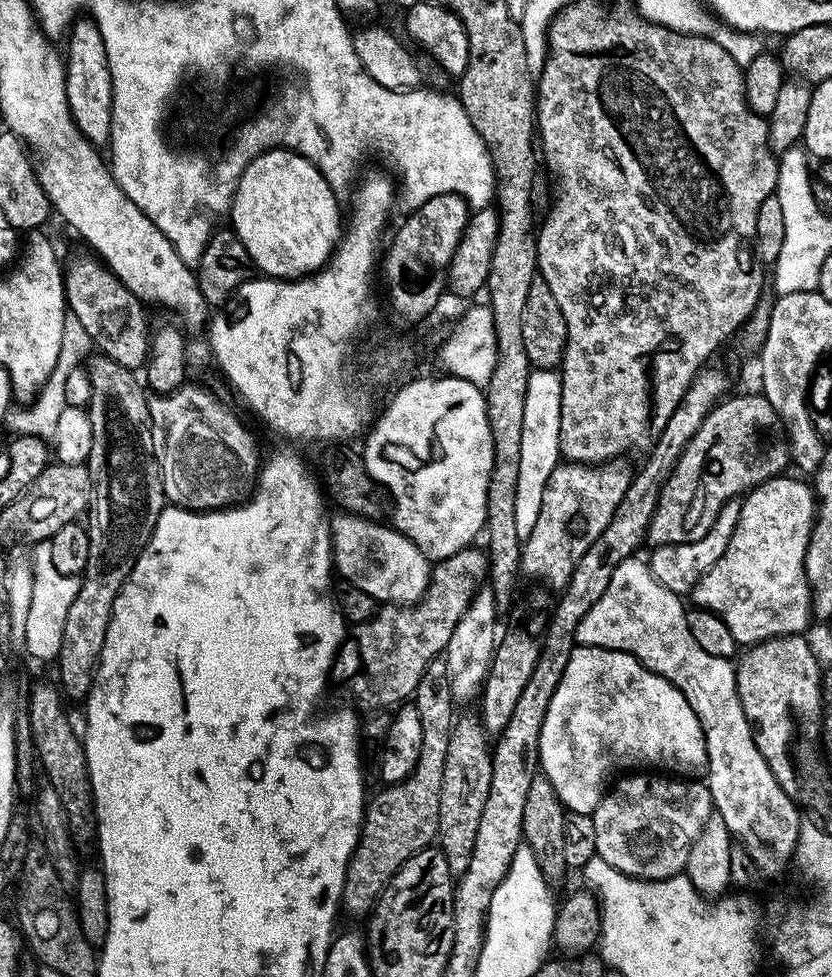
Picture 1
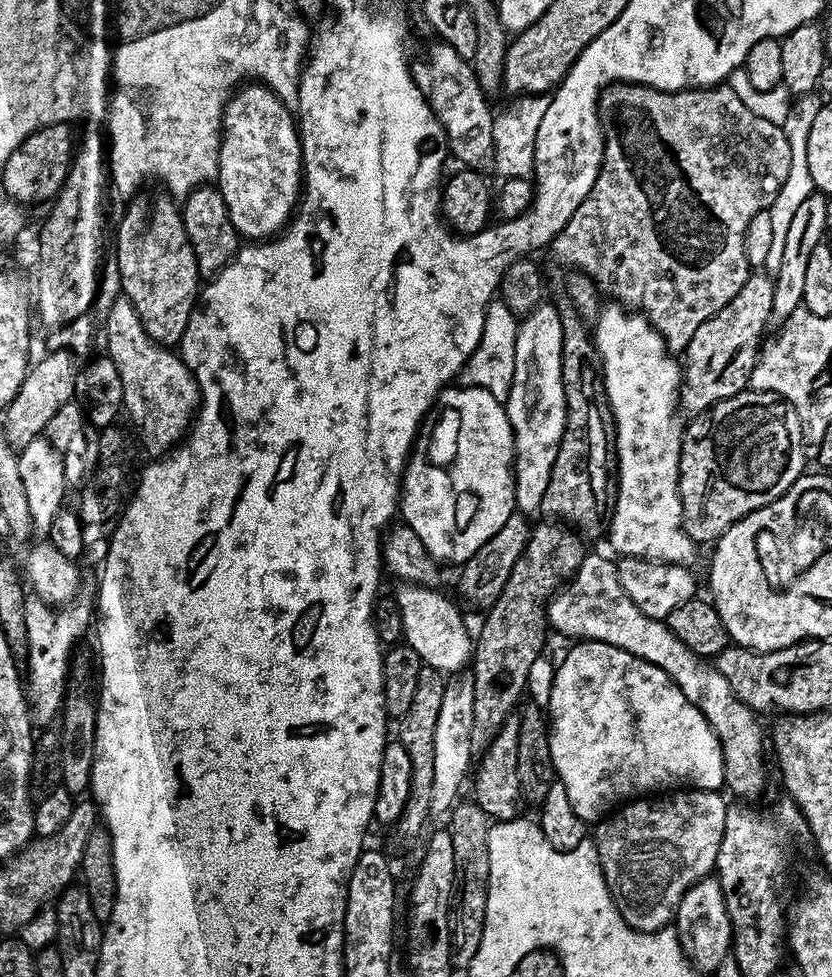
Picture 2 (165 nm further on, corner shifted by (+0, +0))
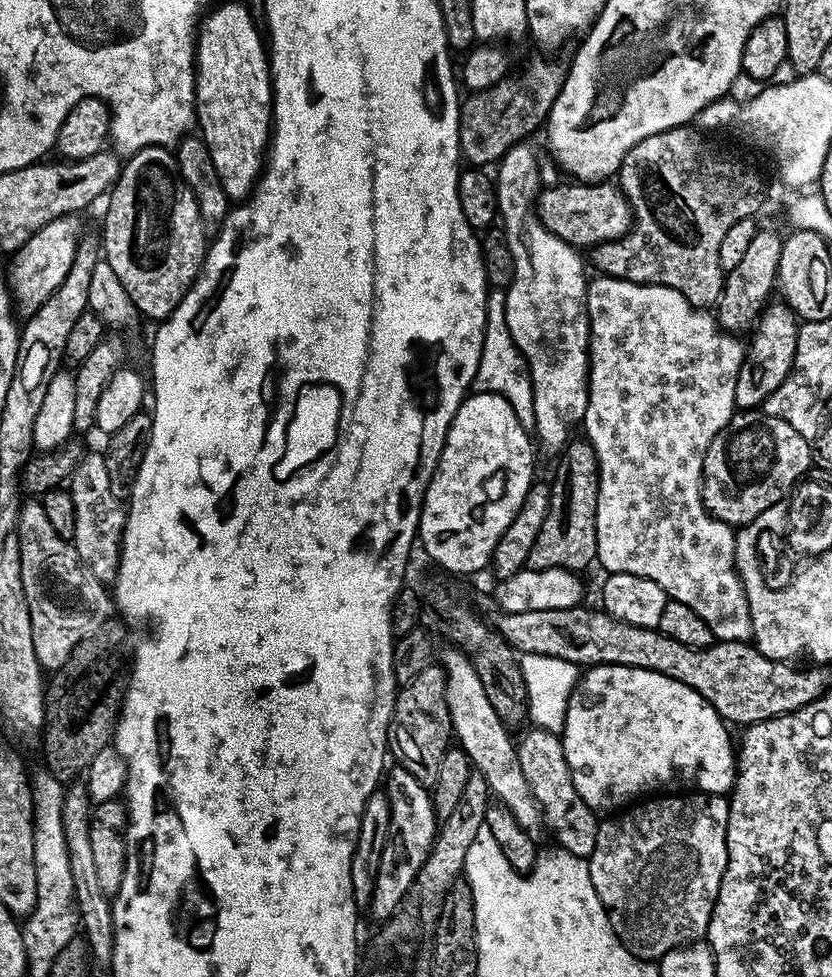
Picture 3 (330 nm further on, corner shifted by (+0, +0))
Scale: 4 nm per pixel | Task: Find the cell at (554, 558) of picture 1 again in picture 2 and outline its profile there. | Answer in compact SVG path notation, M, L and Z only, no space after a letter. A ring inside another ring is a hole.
M560 522L544 523L548 524L540 524L537 528L535 525L529 531L528 545L522 550L518 562L514 562L514 570L510 570L510 578L506 578L502 594L496 599L496 603L487 609L485 616L488 617L485 618L480 633L475 633L474 636L474 651L470 661L474 686L474 730L470 730L470 746L476 754L483 754L488 749L498 730L517 711L521 703L520 695L523 697L528 687L530 666L534 666L534 662L541 659L544 631L549 631L550 628L546 605L550 598L556 595L561 585L575 576L586 555L585 541L571 527Z

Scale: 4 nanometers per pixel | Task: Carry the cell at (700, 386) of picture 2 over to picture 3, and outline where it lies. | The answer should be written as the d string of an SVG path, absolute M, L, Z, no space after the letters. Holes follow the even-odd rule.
M761 227L754 234L738 266L734 266L734 270L727 272L724 277L724 291L718 301L718 323L721 328L740 334L743 328L753 327L754 321L769 303L772 290L774 292L777 287L778 258L782 254L783 245L781 233L776 233L772 228Z

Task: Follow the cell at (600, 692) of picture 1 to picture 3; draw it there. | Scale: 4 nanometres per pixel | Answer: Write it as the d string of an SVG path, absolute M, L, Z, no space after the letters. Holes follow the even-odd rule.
M593 664L585 672L588 673L585 676L583 673L577 679L576 688L572 692L572 697L568 703L562 739L572 781L582 798L582 802L586 802L586 806L590 806L597 813L608 814L613 810L620 810L631 805L639 797L636 795L640 791L648 792L644 794L656 794L661 790L695 790L712 792L715 796L724 796L731 793L732 785L736 783L734 740L732 744L731 738L728 737L729 725L717 714L714 706L710 706L710 702L706 702L706 698L702 698L702 694L698 694L694 690L690 690L690 686L686 686L674 678L666 678L666 674L658 674L654 670L642 670L641 668L618 666L617 664Z

